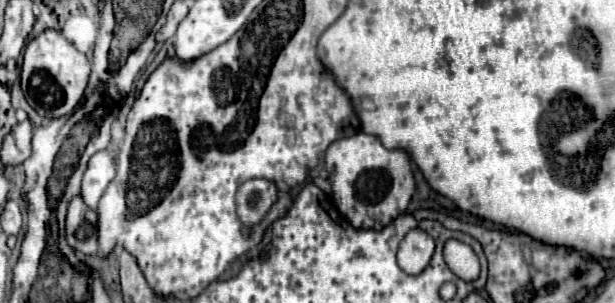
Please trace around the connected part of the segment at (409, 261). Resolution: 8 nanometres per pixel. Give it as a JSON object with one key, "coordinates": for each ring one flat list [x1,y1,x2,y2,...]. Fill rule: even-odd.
{"coordinates":[[413,228,399,244,397,262,407,274,419,274,423,272,423,256,429,254,433,254,433,238,425,230]]}

